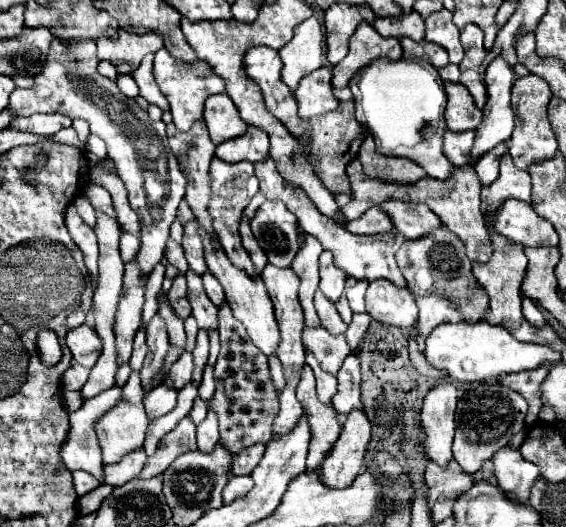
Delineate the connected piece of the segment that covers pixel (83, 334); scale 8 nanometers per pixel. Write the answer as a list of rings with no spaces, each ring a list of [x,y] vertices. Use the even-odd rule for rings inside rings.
[[[82,325],[76,329],[70,329],[70,333],[66,335],[66,345],[70,347],[74,361],[84,365],[84,367],[92,367],[96,363],[96,359],[102,353],[102,341],[96,333],[96,329]]]

